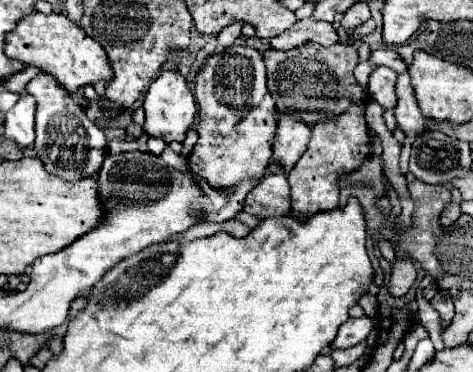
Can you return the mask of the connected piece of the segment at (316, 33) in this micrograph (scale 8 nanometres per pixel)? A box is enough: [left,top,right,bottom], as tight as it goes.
[270,19,338,51]

